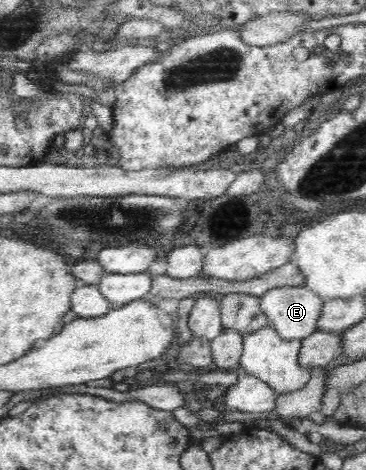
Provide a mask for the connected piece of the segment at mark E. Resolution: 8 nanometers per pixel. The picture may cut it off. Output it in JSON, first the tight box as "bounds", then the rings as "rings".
{"bounds":[261,287,326,340],"rings":[[[278,287],[261,296],[261,307],[285,340],[306,339],[317,332],[326,298],[306,287]]]}

